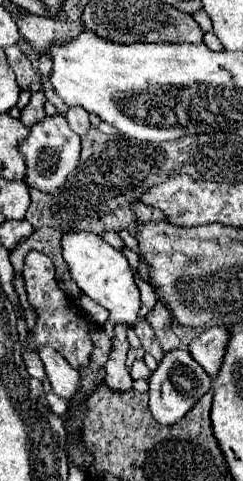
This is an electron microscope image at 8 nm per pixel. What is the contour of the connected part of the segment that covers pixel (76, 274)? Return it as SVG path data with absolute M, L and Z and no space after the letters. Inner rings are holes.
M75 232L63 236L63 258L69 264L71 278L77 282L77 286L87 294L91 300L101 304L103 308L109 310L109 320L105 322L105 330L109 338L113 338L113 326L117 322L127 322L135 324L137 312L141 308L139 302L139 288L135 284L133 270L127 262L127 258L109 246L101 236L91 234L91 232Z

